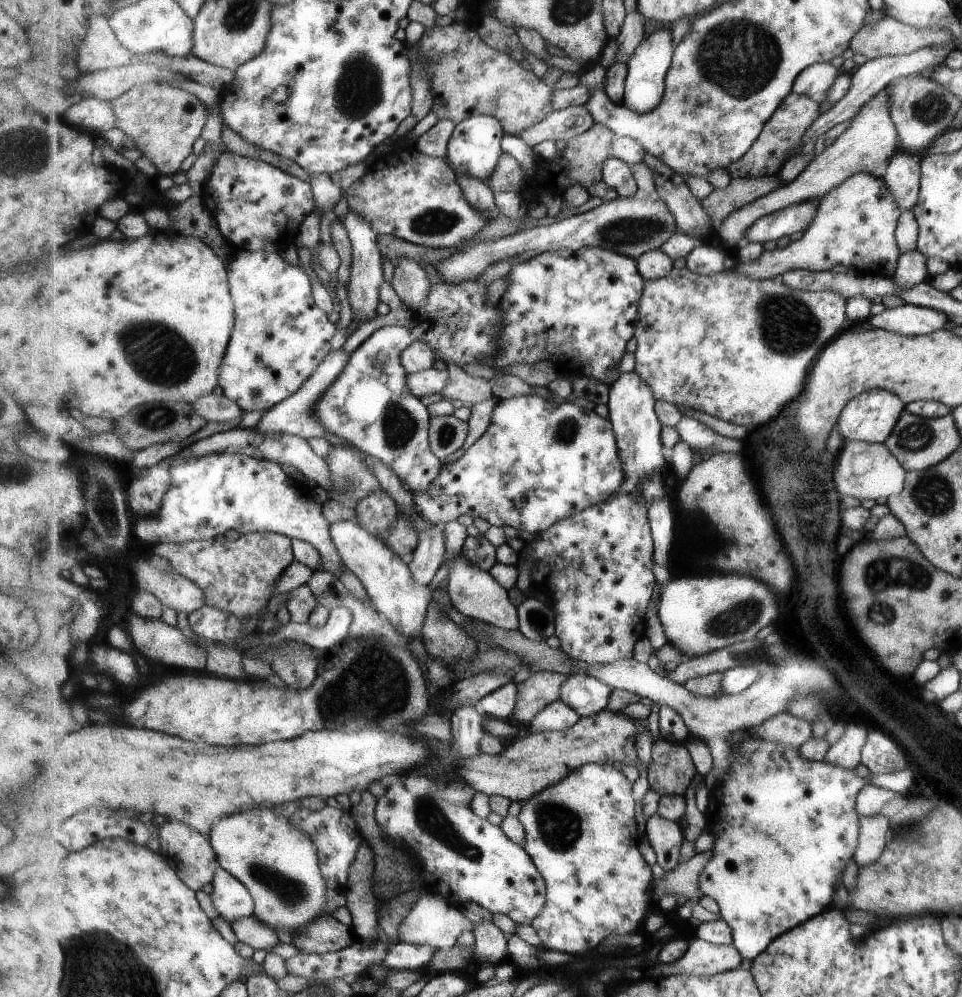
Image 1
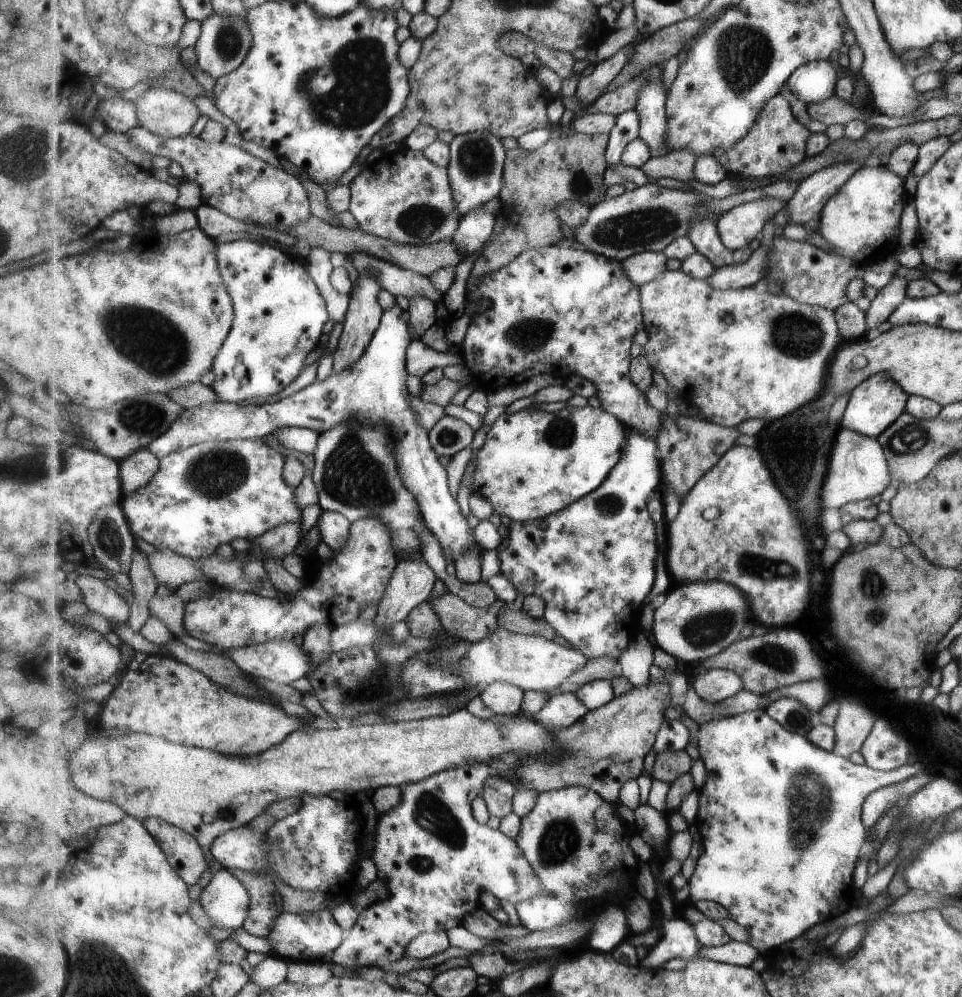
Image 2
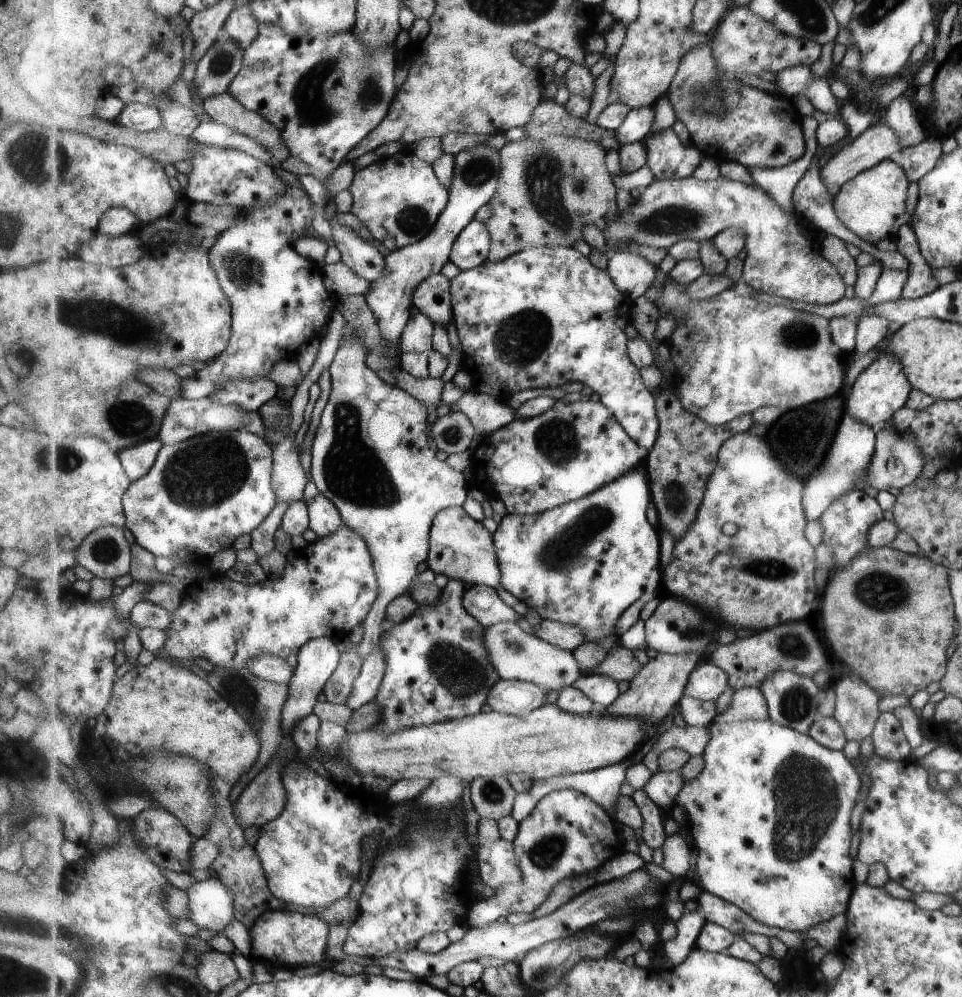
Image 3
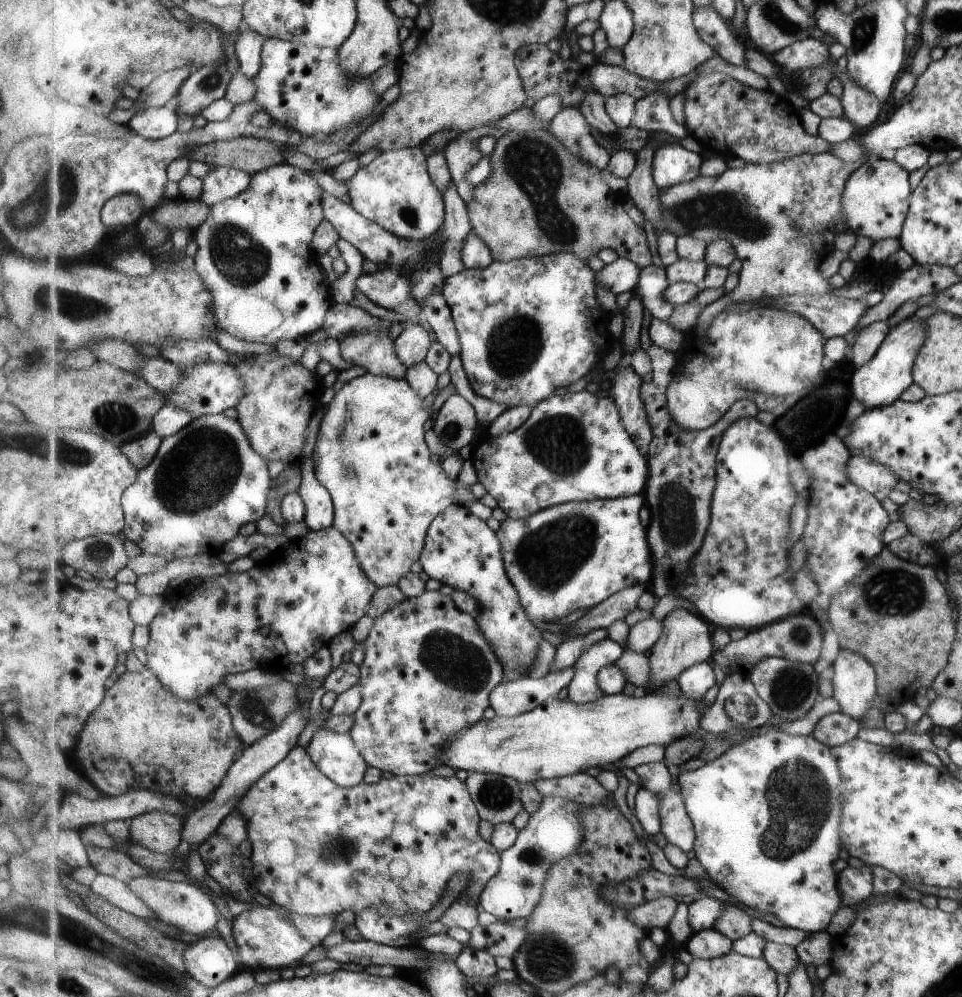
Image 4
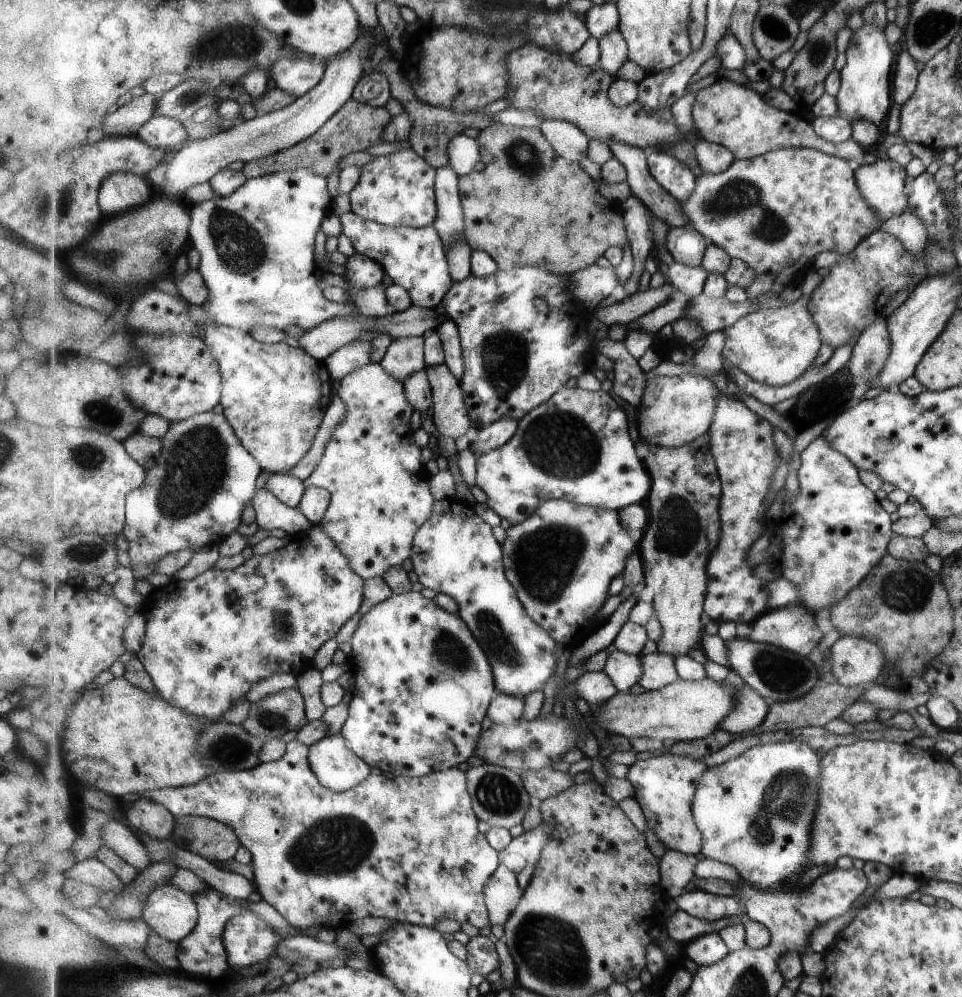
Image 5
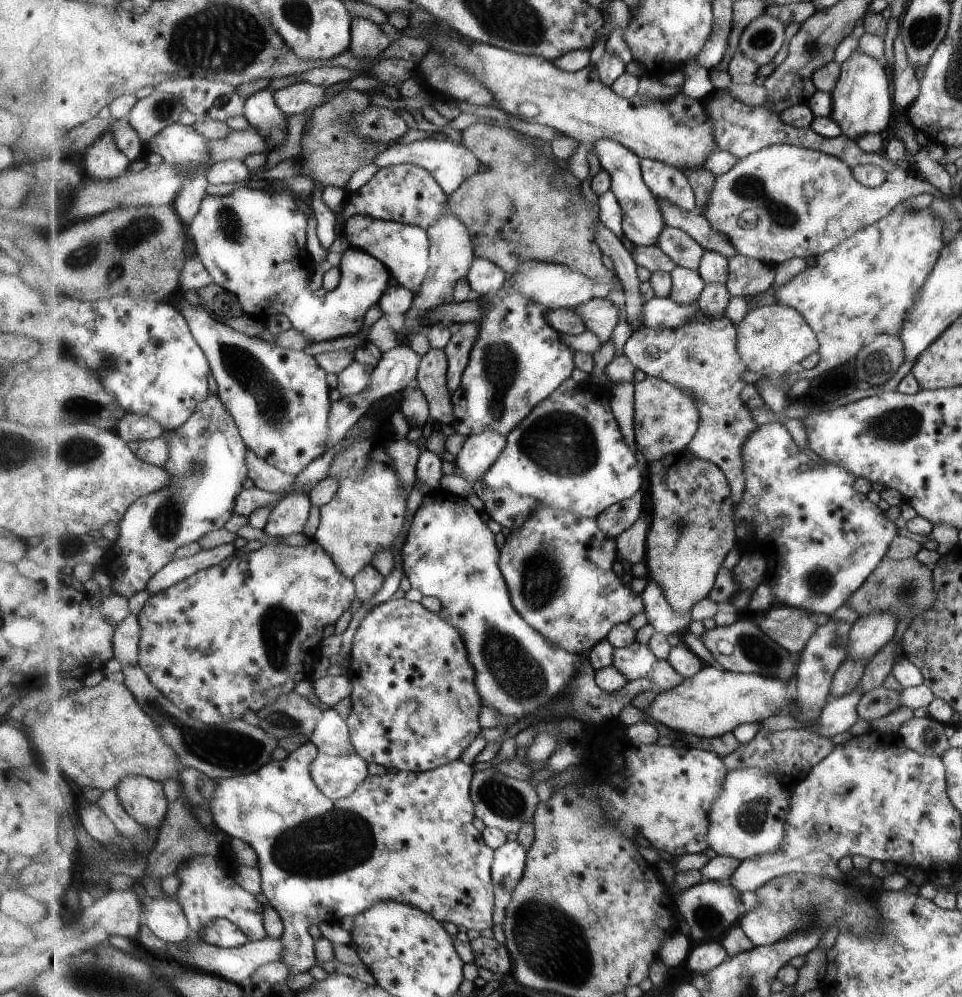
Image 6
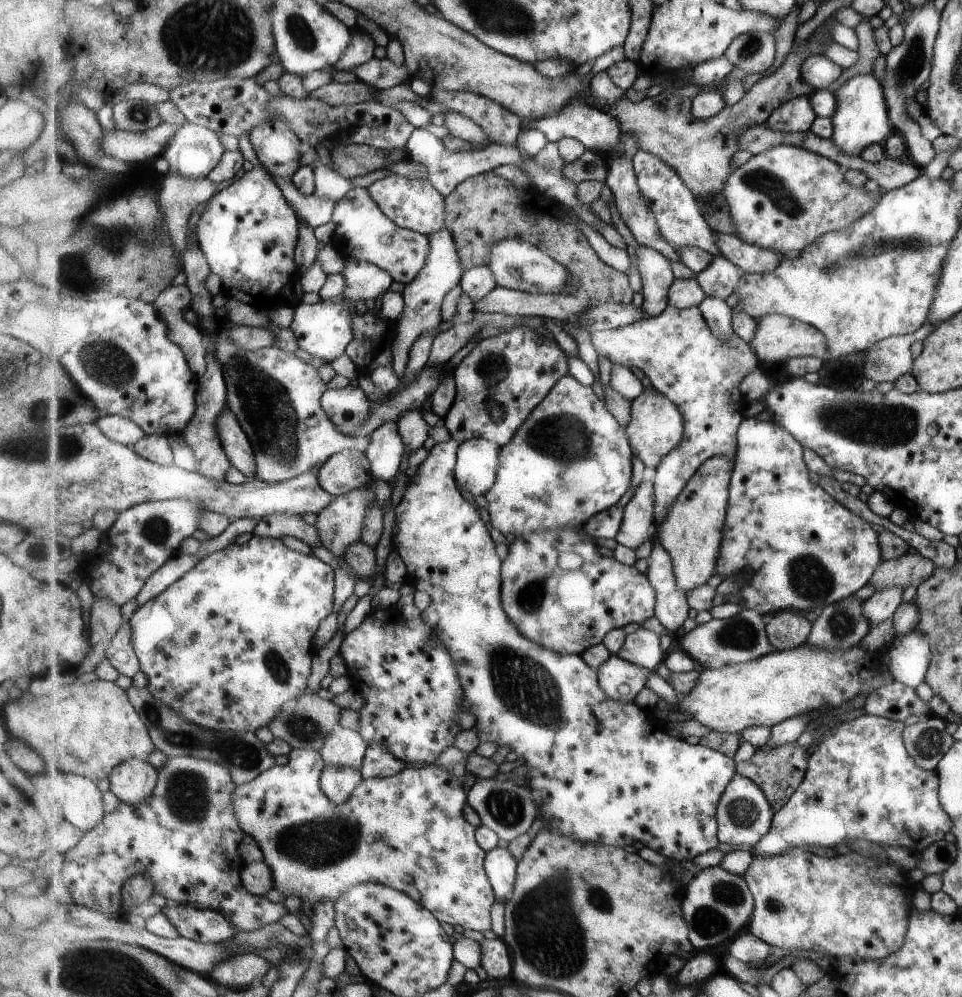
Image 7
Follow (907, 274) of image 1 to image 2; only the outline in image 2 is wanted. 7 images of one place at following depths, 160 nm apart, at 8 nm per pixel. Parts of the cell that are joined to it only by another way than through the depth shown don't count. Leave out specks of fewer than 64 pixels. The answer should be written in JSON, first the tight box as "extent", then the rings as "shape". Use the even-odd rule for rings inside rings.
{"extent":[864,277,908,332],"shape":[[[891,277],[891,280],[877,291],[869,303],[869,308],[864,312],[865,332],[877,328],[879,324],[888,320],[888,316],[905,298],[907,286],[908,282],[903,278]]]}

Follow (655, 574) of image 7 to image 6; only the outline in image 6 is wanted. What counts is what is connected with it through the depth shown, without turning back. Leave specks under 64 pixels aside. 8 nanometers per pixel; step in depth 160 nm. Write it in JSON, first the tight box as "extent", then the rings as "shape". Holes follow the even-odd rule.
{"extent":[641,579,691,635],"shape":[[[651,579],[641,597],[644,600],[649,624],[659,633],[673,635],[680,628],[689,627],[691,624],[690,616],[673,612],[663,590],[665,588],[661,588],[657,582]]]}

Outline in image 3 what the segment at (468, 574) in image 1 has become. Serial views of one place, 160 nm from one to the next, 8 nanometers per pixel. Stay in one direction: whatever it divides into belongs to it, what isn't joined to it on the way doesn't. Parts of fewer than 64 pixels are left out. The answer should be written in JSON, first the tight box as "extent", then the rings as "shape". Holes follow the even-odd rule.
{"extent":[533,619,586,652],"shape":[[[544,619],[539,626],[535,626],[533,634],[545,642],[569,652],[573,652],[586,642],[586,636],[582,635],[582,628],[579,625],[552,621],[551,619]]]}

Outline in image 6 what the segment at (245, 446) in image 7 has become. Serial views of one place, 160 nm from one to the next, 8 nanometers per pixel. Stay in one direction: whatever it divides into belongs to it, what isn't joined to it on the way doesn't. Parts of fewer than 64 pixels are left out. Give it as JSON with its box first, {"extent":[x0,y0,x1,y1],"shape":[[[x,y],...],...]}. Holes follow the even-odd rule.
{"extent":[247,450,297,492],"shape":[[[253,450],[247,452],[247,464],[249,464],[249,479],[253,481],[256,487],[265,490],[265,492],[281,492],[291,490],[295,486],[297,476],[286,474],[267,463],[265,458],[259,458]]]}

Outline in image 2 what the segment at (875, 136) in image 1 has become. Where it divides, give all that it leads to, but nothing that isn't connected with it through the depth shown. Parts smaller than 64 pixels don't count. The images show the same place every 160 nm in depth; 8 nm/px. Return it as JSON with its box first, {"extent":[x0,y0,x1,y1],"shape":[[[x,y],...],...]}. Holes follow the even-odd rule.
{"extent":[718,196,789,251],"shape":[[[769,196],[733,207],[718,220],[718,231],[722,241],[732,251],[757,243],[763,226],[769,218],[779,214],[781,208],[789,206],[779,198]]]}

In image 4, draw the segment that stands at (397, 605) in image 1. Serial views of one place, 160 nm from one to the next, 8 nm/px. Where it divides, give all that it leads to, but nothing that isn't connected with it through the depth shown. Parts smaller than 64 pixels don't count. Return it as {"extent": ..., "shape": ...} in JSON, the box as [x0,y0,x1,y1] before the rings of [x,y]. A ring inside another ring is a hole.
{"extent":[299,450,336,530],"shape":[[[314,450],[311,455],[303,458],[300,462],[302,468],[302,483],[299,489],[299,494],[304,498],[306,504],[306,515],[304,522],[307,524],[309,530],[321,530],[332,526],[335,520],[336,506],[332,494],[321,484],[317,478],[314,469]]]}

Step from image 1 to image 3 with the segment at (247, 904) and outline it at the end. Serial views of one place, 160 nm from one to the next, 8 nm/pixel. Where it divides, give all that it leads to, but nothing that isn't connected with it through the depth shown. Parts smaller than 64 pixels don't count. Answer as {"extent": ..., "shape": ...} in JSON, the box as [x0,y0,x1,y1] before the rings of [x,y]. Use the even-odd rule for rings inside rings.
{"extent":[186,877,236,933],"shape":[[[219,877],[192,881],[186,890],[188,918],[205,930],[221,933],[236,919],[235,895]]]}

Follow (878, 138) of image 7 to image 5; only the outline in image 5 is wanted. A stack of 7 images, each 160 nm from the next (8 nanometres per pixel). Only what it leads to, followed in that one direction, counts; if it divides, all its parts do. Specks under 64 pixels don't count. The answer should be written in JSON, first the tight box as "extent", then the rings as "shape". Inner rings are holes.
{"extent":[836,24,893,125],"shape":[[[863,24],[853,31],[845,52],[848,63],[842,70],[842,85],[836,96],[841,115],[851,122],[865,119],[878,125],[885,118],[892,99],[889,98],[889,72],[893,52],[884,37],[884,28]]]}

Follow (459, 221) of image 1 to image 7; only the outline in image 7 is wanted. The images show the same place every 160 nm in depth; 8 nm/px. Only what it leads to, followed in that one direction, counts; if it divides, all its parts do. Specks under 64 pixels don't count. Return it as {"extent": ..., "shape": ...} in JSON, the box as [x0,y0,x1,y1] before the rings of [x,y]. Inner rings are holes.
{"extent":[368,174,447,235],"shape":[[[389,174],[385,178],[375,180],[368,192],[381,211],[397,225],[417,233],[426,235],[438,232],[447,226],[446,197],[428,180],[411,180],[404,175]]]}

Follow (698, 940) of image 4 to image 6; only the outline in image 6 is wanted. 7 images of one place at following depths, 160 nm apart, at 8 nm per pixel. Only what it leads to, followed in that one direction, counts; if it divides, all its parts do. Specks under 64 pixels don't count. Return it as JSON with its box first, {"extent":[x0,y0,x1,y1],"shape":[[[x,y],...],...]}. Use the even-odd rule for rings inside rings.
{"extent":[686,940,729,974],"shape":[[[720,940],[694,942],[686,966],[691,974],[708,974],[729,958],[729,952]]]}

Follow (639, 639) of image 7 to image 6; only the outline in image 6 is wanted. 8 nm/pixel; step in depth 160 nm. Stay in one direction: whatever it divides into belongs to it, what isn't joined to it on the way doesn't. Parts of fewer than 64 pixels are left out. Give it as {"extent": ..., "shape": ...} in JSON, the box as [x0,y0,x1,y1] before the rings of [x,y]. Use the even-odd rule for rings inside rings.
{"extent":[614,640,657,682],"shape":[[[635,640],[629,647],[616,649],[614,653],[614,666],[621,670],[629,682],[649,677],[657,664],[657,656],[649,644]]]}

